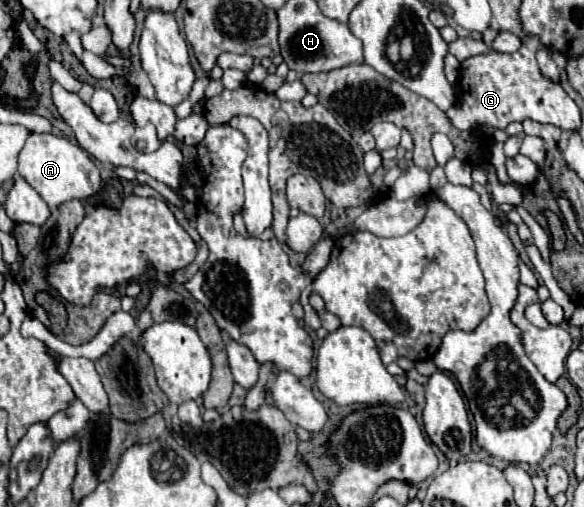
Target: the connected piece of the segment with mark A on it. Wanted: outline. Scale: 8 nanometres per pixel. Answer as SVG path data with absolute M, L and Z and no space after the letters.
M30 134L20 156L18 156L18 174L44 198L50 208L56 208L68 200L82 200L100 190L102 178L100 172L78 144L72 144L68 138L56 134Z

